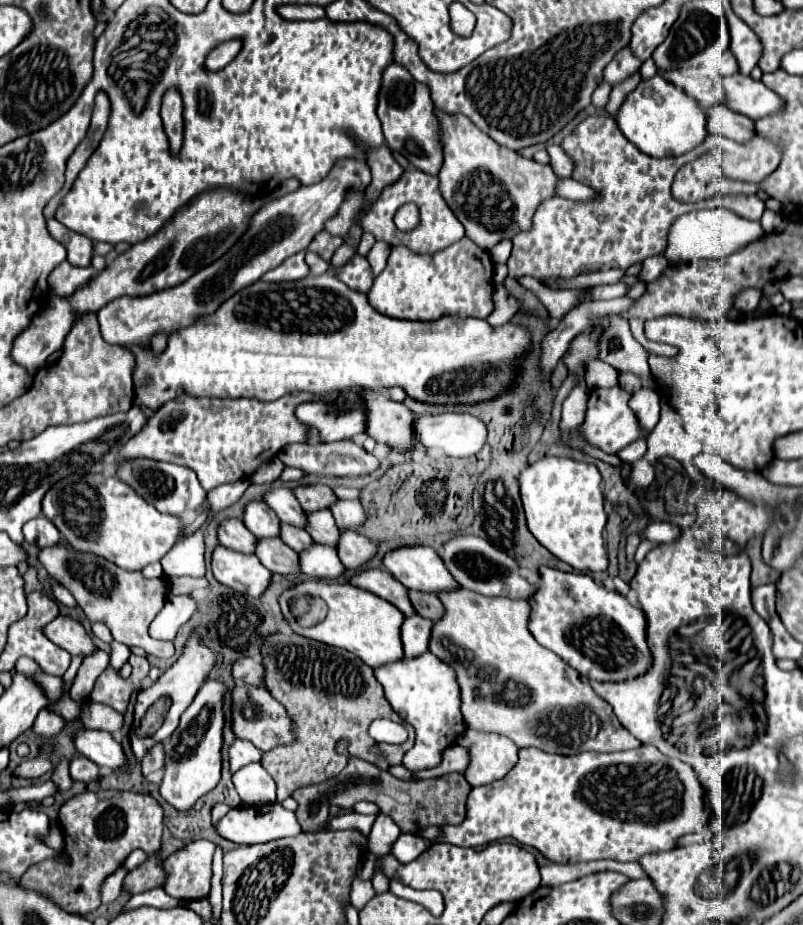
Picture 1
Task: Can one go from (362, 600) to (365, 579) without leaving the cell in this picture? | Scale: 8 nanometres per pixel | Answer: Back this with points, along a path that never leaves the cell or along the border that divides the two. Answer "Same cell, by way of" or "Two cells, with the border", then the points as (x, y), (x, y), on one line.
Two cells, with the border (349, 582), (356, 587), (360, 587), (360, 589), (375, 593), (378, 597), (386, 599), (390, 603)

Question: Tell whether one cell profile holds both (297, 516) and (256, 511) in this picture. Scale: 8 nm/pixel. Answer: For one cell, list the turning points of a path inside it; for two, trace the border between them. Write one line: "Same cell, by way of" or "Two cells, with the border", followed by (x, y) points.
Two cells, with the border (264, 502), (266, 502), (276, 512), (277, 518), (280, 519), (281, 523)

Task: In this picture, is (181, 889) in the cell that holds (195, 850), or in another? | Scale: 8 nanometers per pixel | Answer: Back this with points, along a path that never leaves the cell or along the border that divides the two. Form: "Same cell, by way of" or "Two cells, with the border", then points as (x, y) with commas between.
Same cell, by way of (199, 876), (188, 889)

